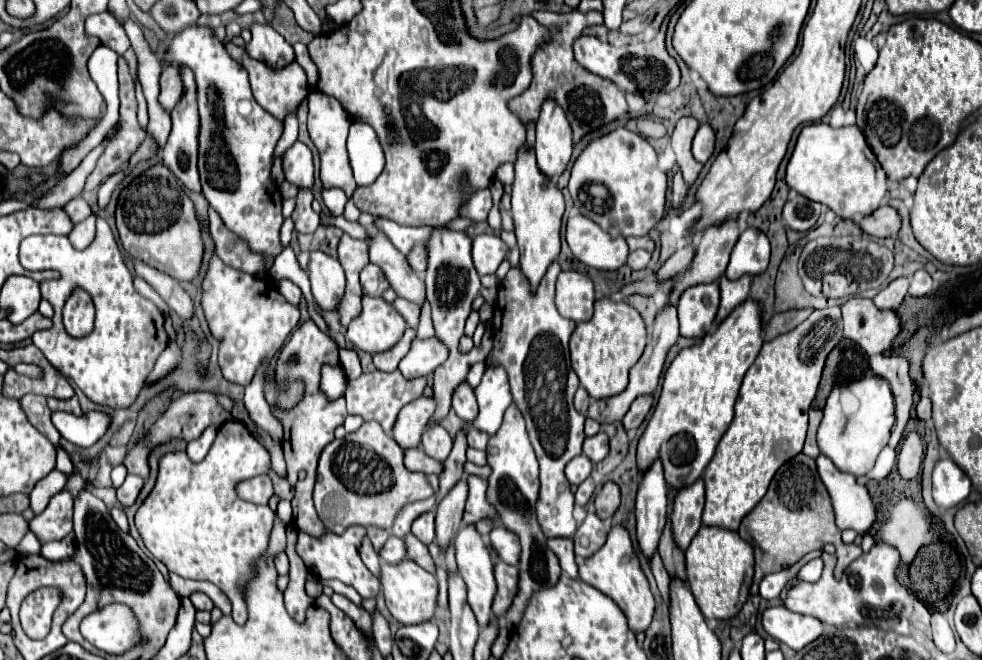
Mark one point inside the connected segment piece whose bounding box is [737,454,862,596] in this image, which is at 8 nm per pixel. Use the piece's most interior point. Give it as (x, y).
(795, 517)

